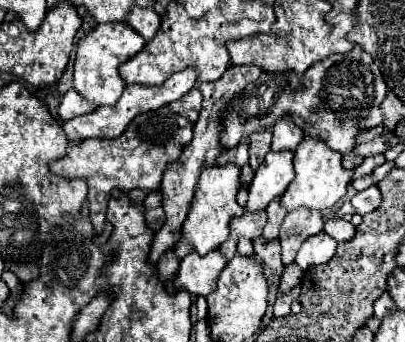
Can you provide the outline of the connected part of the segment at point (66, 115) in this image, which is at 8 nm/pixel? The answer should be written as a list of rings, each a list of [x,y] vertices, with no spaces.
[[[69,89],[59,105],[59,119],[61,121],[67,121],[67,119],[73,119],[77,115],[85,115],[89,113],[91,109],[95,109],[93,103],[87,103],[75,89]]]

